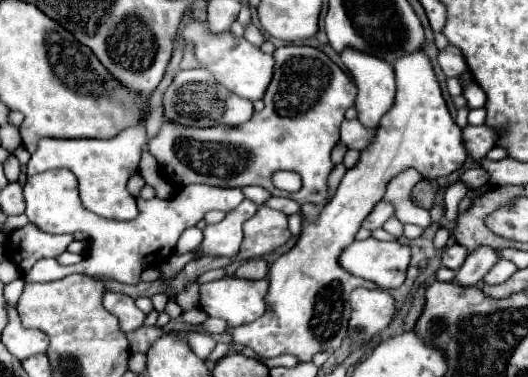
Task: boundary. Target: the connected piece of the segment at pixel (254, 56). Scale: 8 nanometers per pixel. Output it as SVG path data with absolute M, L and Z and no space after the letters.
M191 21L185 25L183 29L183 39L187 43L193 43L193 51L197 61L201 63L203 69L207 69L225 89L229 89L231 93L249 99L249 101L257 101L263 97L271 77L273 77L273 57L265 55L259 47L251 45L245 39L235 39L235 35L231 31L227 33L211 33L207 29L205 23L201 21Z

